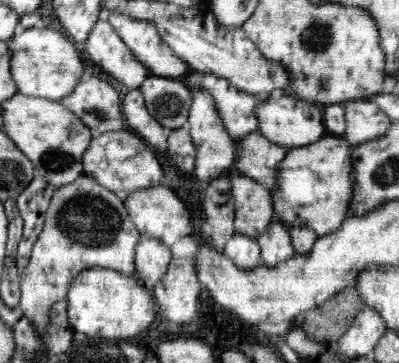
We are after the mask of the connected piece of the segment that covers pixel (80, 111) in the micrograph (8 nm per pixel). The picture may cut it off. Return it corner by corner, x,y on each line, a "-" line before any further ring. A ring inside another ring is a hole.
100,77
81,78
74,92
59,100
95,134
124,128
118,92

